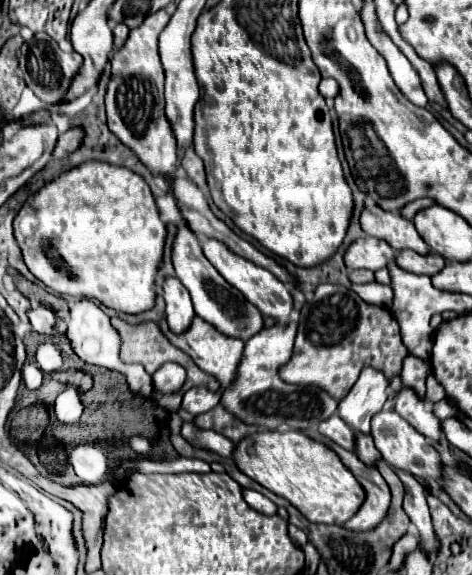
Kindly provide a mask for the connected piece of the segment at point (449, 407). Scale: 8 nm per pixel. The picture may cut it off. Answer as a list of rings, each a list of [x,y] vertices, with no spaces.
[[[446,397],[436,403],[434,407],[432,407],[432,411],[434,411],[434,415],[436,415],[440,421],[444,421],[444,419],[456,415],[456,404]]]

